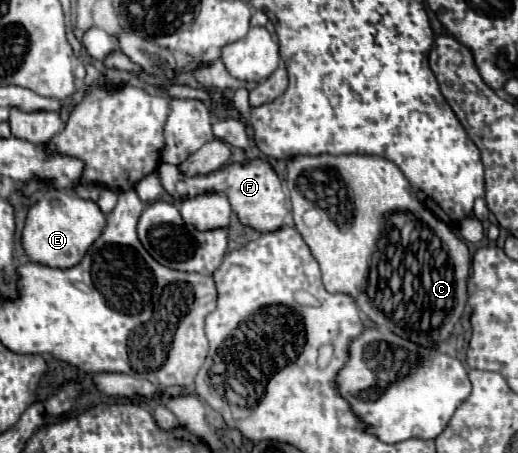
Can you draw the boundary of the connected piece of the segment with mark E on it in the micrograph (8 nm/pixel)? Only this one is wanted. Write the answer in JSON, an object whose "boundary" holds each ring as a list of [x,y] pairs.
{"boundary":[[[47,189],[43,197],[29,209],[25,227],[21,233],[21,245],[27,257],[35,263],[67,269],[77,265],[91,243],[101,235],[105,227],[105,215],[91,199],[81,199],[65,189]]]}

